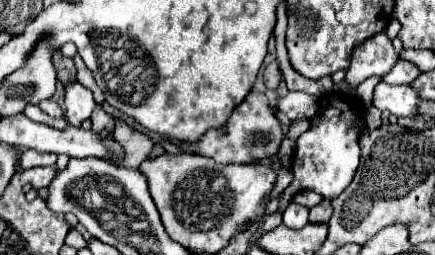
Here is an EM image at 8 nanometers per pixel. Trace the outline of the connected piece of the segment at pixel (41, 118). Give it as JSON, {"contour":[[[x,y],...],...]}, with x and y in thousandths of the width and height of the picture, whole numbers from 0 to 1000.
{"contour":[[[62,408],[57,420],[53,443],[62,463],[67,463],[74,475],[92,478],[92,482],[106,482],[115,494],[124,494],[136,506],[145,506],[145,498],[131,498],[131,494],[154,494],[156,482],[149,467],[133,467],[133,463],[120,463],[97,439],[97,431],[87,420],[87,412],[78,408]]]}

